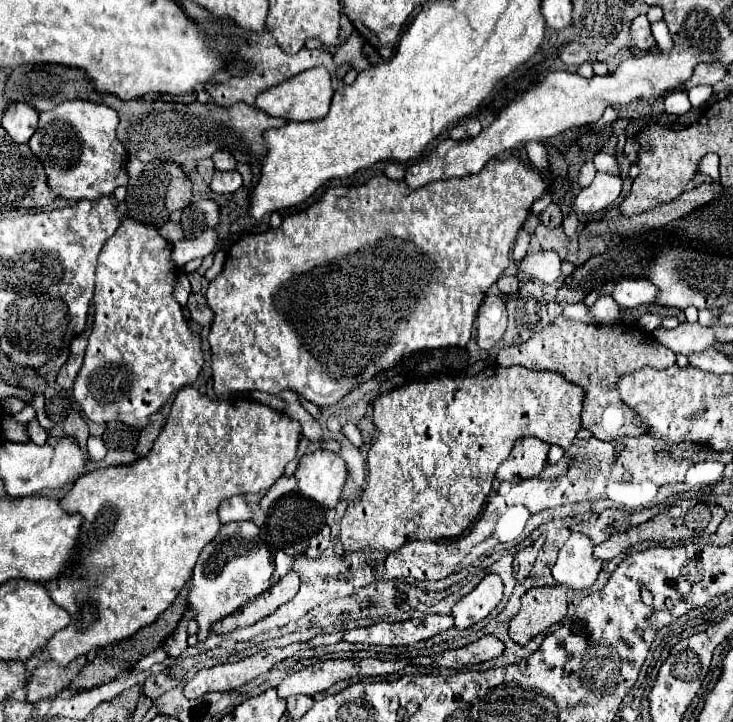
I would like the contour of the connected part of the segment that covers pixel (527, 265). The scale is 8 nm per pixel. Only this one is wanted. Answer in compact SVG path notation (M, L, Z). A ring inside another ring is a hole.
M554 250L526 254L526 258L518 262L518 272L530 278L538 278L546 284L552 284L560 276L560 258Z

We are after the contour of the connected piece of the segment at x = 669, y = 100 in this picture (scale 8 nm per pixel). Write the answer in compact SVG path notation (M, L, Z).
M674 90L674 92L666 94L664 106L666 106L666 112L668 112L668 114L676 114L676 116L686 114L686 112L692 108L686 90Z

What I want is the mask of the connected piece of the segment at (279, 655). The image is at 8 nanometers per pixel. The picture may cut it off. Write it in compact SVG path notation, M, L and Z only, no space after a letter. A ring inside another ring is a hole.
M336 632L336 634L318 634L316 638L308 640L308 642L294 642L286 648L266 648L266 650L260 650L256 652L254 656L250 658L244 658L244 660L238 660L238 662L226 662L226 664L218 664L218 666L212 666L212 668L202 668L196 672L196 676L192 680L186 682L184 686L184 696L186 698L198 698L206 692L226 692L226 690L234 690L234 688L240 688L242 684L246 684L248 680L260 676L260 674L266 674L274 664L282 662L284 658L288 656L294 656L298 650L304 650L304 648L312 648L312 646L322 646L322 644L336 644L342 640L342 632Z

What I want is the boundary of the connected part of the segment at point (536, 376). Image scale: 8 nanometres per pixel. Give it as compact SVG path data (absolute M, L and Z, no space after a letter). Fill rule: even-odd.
M488 366L482 372L478 372L476 376L466 376L466 378L440 376L440 378L428 380L428 382L412 382L412 384L406 384L402 388L396 388L392 392L378 396L374 402L374 426L378 428L378 440L372 444L372 448L368 452L368 470L370 470L368 486L362 492L362 498L348 506L348 510L340 522L340 540L342 540L344 550L350 552L350 550L370 548L370 550L390 552L390 550L398 550L408 540L440 540L440 538L452 538L452 536L464 534L474 524L478 514L482 512L486 496L490 494L490 488L492 488L492 480L496 476L496 468L508 458L508 454L518 438L536 436L548 444L558 444L562 448L568 448L572 444L572 440L576 438L576 432L580 428L582 398L584 398L582 388L568 382L558 372L534 372L534 370L528 370L522 366L512 366L512 368Z

